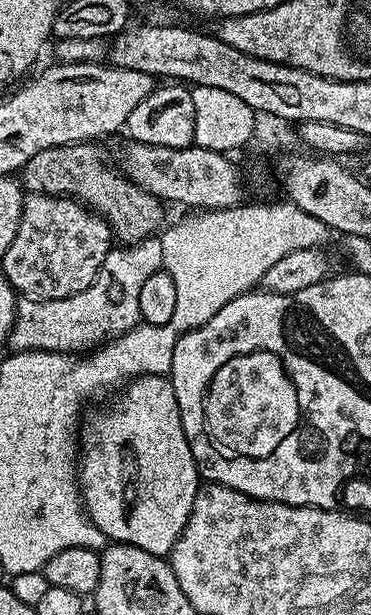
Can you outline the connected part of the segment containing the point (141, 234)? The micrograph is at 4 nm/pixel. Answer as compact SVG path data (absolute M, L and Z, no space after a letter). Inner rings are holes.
M93 141L68 143L35 153L19 172L22 188L35 195L59 195L85 204L108 223L118 244L130 245L154 238L166 222L166 204L147 193L147 189L135 185L114 164L113 168L104 149L97 146L101 145Z

